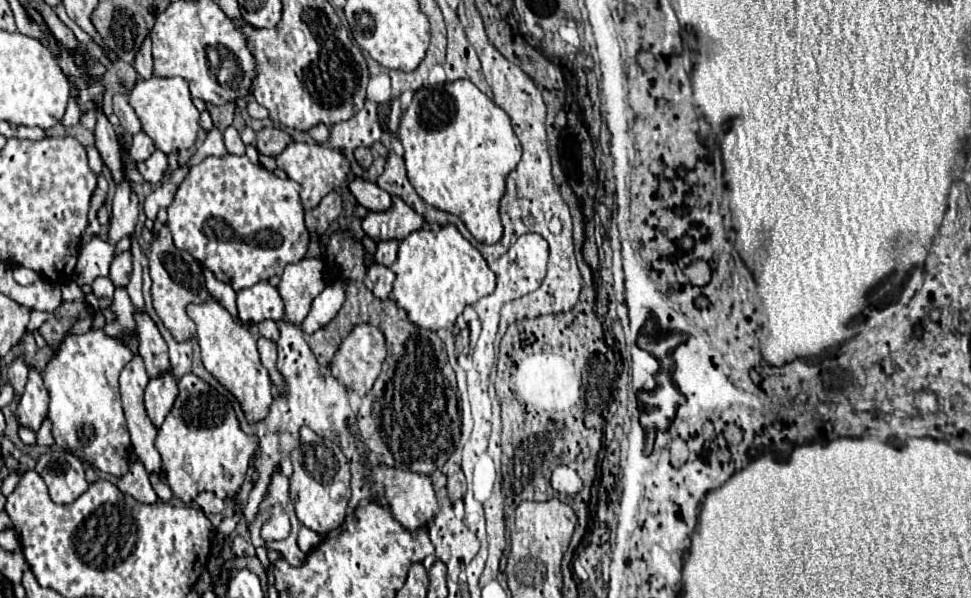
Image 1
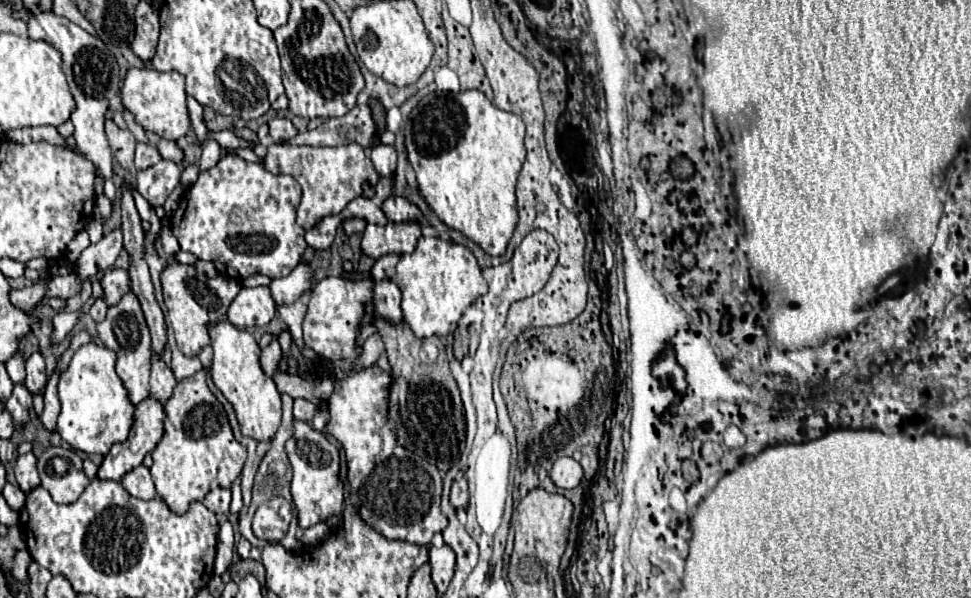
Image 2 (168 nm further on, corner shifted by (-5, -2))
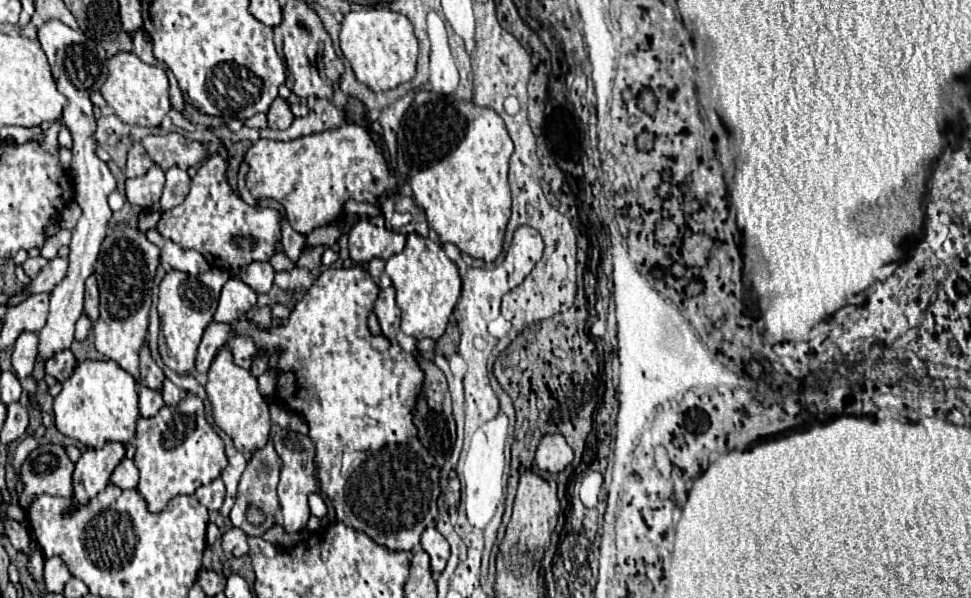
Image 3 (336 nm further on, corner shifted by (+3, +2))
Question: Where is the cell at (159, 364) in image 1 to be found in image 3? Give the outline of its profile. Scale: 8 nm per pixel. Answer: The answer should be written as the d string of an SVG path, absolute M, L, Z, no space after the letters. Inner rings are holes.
M140 387L140 399L138 399L138 409L142 417L152 417L160 411L160 407L164 405L164 399L158 391L150 389L150 387Z

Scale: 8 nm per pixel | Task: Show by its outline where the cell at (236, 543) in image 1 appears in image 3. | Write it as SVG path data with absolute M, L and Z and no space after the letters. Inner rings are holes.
M230 529L222 535L222 547L228 555L242 557L248 553L248 537L240 529Z

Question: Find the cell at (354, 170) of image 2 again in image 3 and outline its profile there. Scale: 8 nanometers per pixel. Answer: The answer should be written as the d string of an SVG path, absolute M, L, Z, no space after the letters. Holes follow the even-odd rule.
M348 123L342 129L300 137L300 139L294 139L294 141L288 141L288 143L272 141L272 139L260 139L258 143L254 143L248 149L246 163L250 167L248 175L246 175L246 185L252 193L252 197L256 201L260 201L260 199L278 201L286 209L292 229L302 233L302 235L308 235L312 229L328 225L330 221L334 221L340 215L342 205L348 199L376 203L382 193L396 187L396 179L390 175L384 155L376 149L368 131L360 125L356 125L356 123Z

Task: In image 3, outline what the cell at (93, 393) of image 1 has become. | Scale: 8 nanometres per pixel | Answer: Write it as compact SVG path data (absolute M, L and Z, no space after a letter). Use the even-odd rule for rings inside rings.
M86 359L80 361L74 373L62 381L62 391L54 399L54 425L56 429L80 441L86 447L100 449L108 441L130 443L134 439L134 423L138 419L138 393L136 381L130 373L122 371L114 361Z

